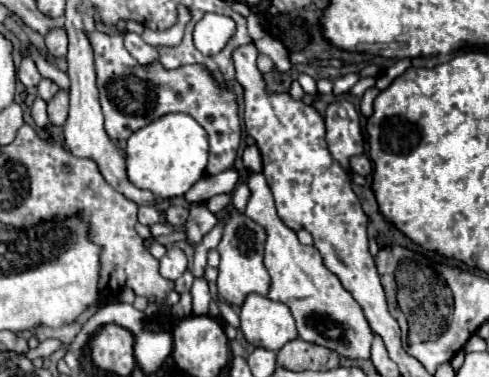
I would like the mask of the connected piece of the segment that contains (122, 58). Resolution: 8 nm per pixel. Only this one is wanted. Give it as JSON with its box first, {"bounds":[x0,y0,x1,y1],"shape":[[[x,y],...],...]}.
{"bounds":[86,31,242,175],"shape":[[[92,31],[86,33],[86,37],[94,49],[96,85],[104,109],[104,127],[110,139],[126,141],[134,131],[146,127],[146,123],[152,123],[162,115],[188,113],[208,133],[210,149],[204,175],[216,175],[234,165],[242,135],[238,119],[238,101],[230,89],[218,85],[218,81],[212,77],[206,65],[194,63],[172,71],[164,69],[160,61],[140,65],[126,51],[126,47],[122,47],[120,35],[102,35],[98,31]]]}

